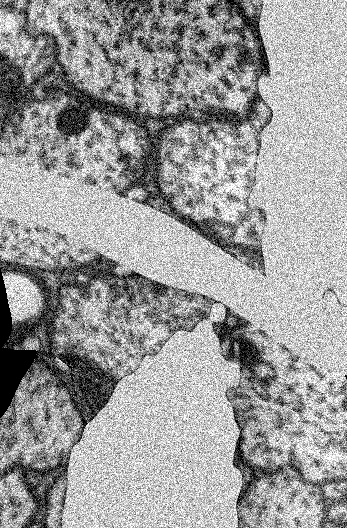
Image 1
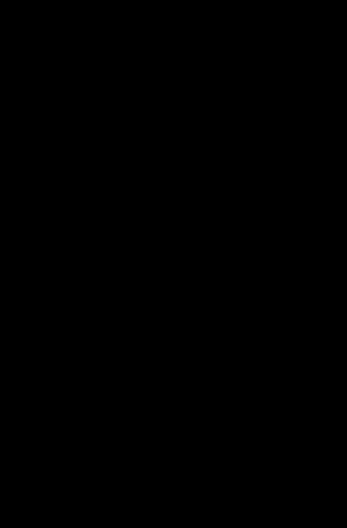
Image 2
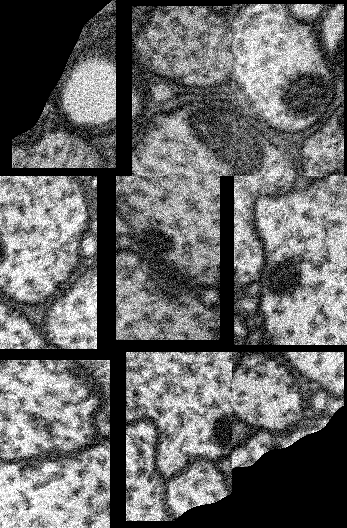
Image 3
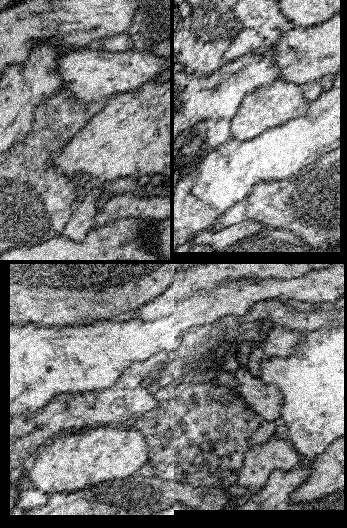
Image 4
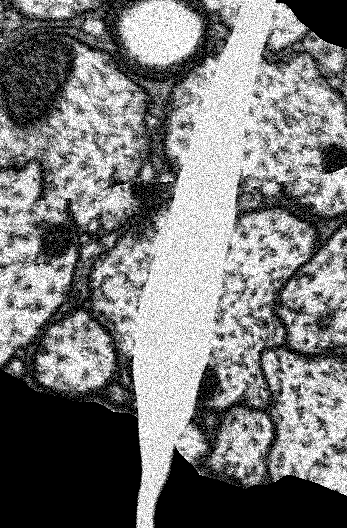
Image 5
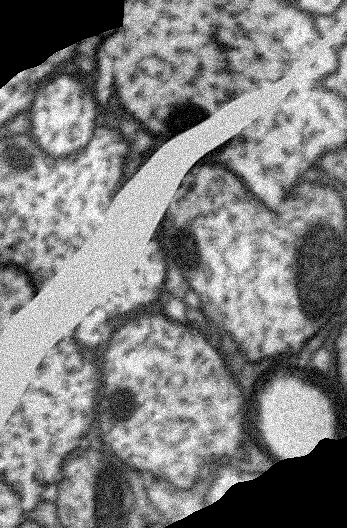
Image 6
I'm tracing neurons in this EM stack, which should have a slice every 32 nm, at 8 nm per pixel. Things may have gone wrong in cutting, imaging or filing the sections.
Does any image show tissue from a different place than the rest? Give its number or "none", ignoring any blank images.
4

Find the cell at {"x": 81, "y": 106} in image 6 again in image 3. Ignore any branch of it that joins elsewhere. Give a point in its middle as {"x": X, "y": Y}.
{"x": 262, "y": 393}

